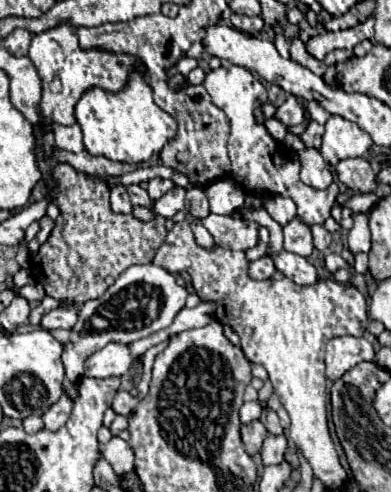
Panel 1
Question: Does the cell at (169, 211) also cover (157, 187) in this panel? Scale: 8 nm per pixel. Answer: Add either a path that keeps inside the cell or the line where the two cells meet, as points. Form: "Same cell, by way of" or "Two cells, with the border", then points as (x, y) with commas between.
Two cells, with the border (155, 201), (159, 200), (162, 196), (164, 196), (164, 194), (167, 194), (168, 190), (171, 190), (175, 185)

